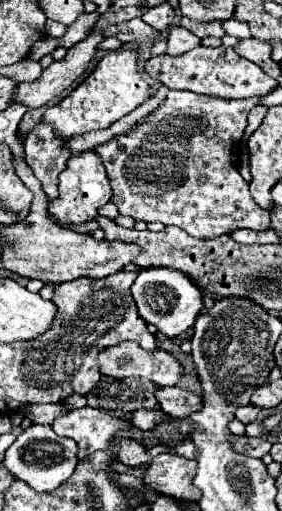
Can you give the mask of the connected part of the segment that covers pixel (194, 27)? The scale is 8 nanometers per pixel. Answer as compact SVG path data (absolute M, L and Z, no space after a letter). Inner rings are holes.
M182 17L182 19L178 21L178 25L184 27L184 29L188 29L190 33L194 33L194 35L200 37L200 39L204 39L204 37L224 37L224 35L226 35L226 31L224 31L224 27L222 27L220 21L198 23L198 21L192 21L192 19L188 19L188 17Z

